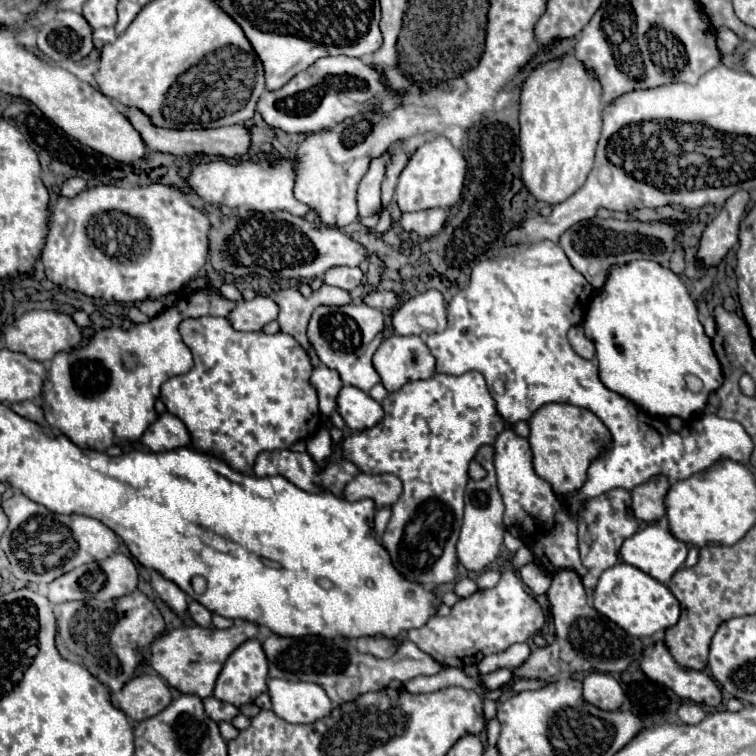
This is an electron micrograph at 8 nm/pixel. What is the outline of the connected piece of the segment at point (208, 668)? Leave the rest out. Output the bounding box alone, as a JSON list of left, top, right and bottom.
[146,620,260,698]

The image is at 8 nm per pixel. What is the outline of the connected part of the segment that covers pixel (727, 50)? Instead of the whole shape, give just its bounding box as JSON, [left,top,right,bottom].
[716,28,740,54]

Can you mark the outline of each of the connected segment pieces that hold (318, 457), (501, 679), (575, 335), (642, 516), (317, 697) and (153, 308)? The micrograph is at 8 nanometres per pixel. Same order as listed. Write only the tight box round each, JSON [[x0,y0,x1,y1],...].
[[306,428,332,462],[480,668,514,690],[568,326,596,360],[632,476,670,522],[268,680,332,724],[140,300,166,318]]

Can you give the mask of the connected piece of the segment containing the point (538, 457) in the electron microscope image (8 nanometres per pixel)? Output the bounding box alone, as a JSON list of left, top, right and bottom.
[530,404,610,496]

